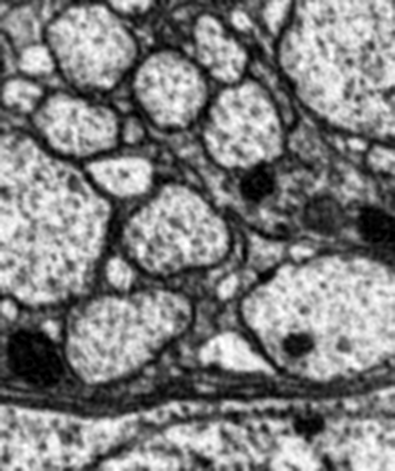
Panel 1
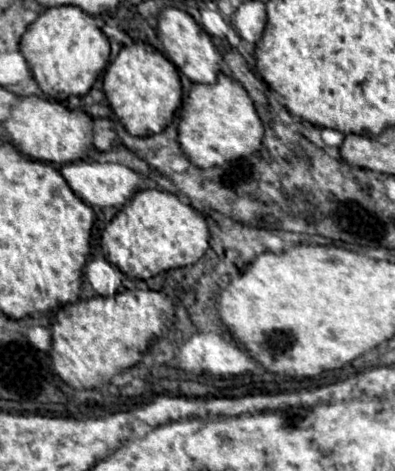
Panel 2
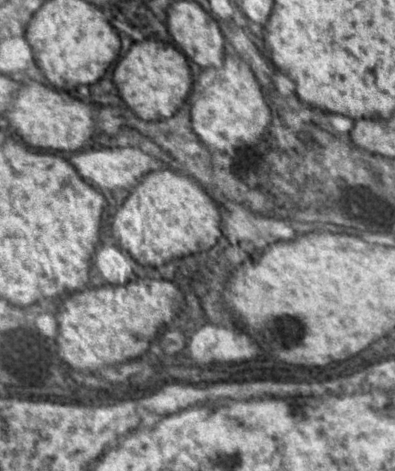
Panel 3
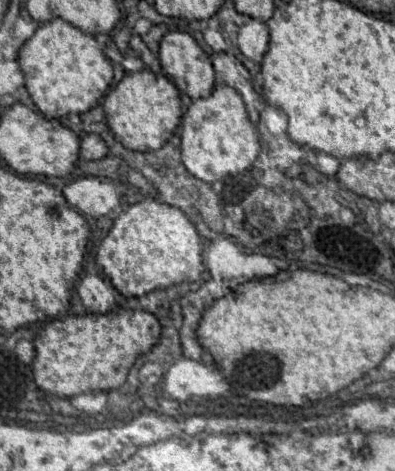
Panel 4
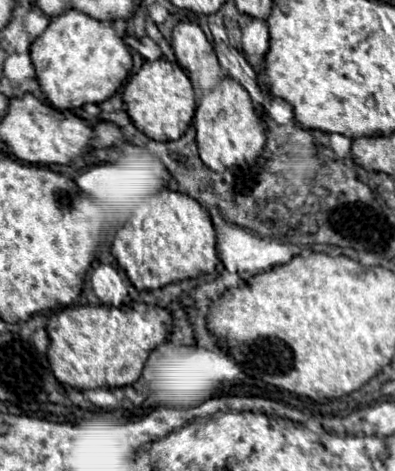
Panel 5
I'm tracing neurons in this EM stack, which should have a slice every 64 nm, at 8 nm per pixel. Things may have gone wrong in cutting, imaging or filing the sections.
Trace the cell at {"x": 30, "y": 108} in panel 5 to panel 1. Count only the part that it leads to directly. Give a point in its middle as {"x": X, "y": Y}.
{"x": 72, "y": 126}

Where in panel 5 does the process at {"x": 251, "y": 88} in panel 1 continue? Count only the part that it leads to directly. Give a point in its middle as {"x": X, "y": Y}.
{"x": 226, "y": 128}

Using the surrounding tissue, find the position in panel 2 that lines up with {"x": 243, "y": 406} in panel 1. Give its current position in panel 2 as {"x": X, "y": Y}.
{"x": 235, "y": 407}

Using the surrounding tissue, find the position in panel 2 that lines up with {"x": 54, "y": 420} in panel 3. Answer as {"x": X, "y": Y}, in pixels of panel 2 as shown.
{"x": 43, "y": 433}

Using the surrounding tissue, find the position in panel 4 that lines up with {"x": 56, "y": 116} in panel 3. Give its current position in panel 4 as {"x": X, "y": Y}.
{"x": 45, "y": 143}

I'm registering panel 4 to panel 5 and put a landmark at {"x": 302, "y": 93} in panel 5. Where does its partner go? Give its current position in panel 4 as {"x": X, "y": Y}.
{"x": 297, "y": 103}

